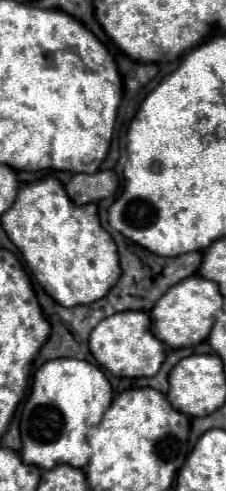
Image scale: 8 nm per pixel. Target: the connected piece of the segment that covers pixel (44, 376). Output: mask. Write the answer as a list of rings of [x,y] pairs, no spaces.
[[[74,357],[54,359],[44,363],[34,373],[32,393],[24,403],[24,419],[20,423],[22,431],[22,459],[40,469],[52,469],[54,465],[68,463],[82,469],[90,455],[88,429],[98,425],[104,411],[112,403],[112,387],[104,373],[88,363]]]

